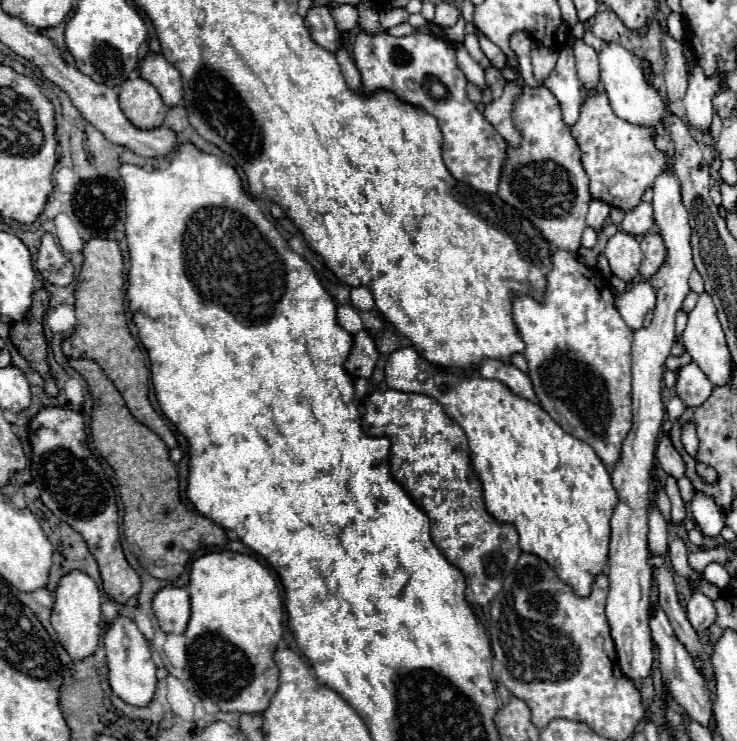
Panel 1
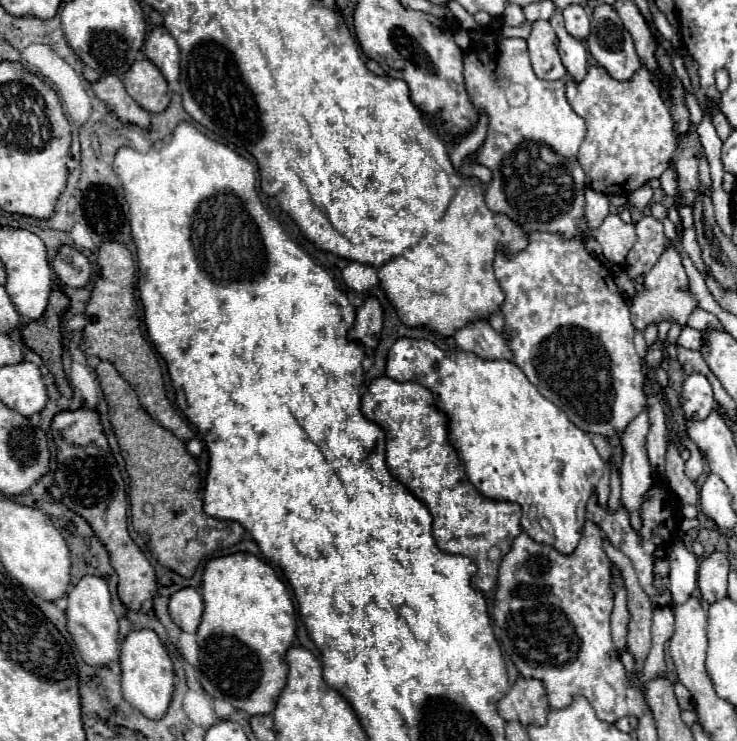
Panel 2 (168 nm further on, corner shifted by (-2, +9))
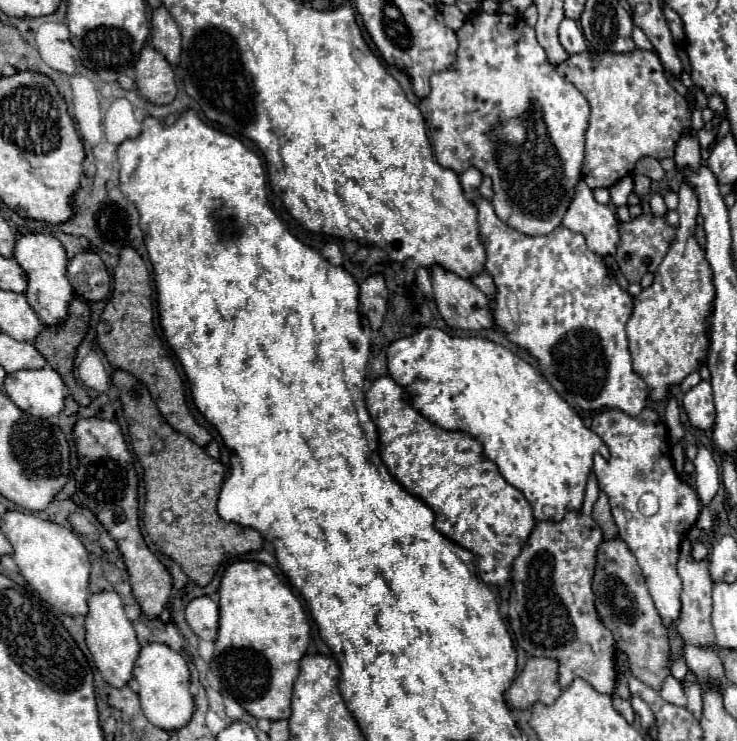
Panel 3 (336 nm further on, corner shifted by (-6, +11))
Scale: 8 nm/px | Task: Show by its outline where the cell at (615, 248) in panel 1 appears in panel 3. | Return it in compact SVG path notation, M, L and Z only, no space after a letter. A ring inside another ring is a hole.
M584 180L576 184L574 198L562 224L572 232L584 234L588 248L600 256L614 254L614 248L618 246L618 220L614 210L608 204L596 202L594 192Z

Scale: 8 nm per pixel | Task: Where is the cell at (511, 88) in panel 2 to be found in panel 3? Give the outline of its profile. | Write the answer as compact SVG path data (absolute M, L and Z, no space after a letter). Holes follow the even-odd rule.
M476 12L472 22L470 16L466 18L456 36L458 50L454 64L430 76L432 92L420 102L436 160L458 176L472 164L484 176L492 178L492 202L500 220L524 234L550 234L560 226L574 196L574 186L582 176L584 132L590 116L588 100L570 82L558 76L536 40L534 28L520 16Z

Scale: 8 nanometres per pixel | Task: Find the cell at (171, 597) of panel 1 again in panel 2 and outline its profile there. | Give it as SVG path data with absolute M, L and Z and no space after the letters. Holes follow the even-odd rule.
M190 586L180 588L168 600L168 612L170 612L172 622L190 634L196 632L202 610L204 610L202 596L196 588L190 588Z

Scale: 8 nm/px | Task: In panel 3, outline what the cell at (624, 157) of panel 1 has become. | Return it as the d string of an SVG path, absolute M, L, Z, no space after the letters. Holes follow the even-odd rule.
M640 48L624 54L586 50L570 54L556 70L566 82L574 84L590 104L582 178L592 190L610 188L630 174L634 162L642 156L656 160L674 156L676 142L690 126L690 108L686 98L664 78L664 66L654 52Z

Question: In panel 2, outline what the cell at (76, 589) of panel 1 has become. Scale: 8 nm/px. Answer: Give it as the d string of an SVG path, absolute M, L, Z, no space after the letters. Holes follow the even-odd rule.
M82 576L80 582L68 590L66 598L68 598L66 628L80 652L82 660L90 666L106 666L106 664L118 660L118 654L120 654L118 618L112 612L106 580L100 576Z

